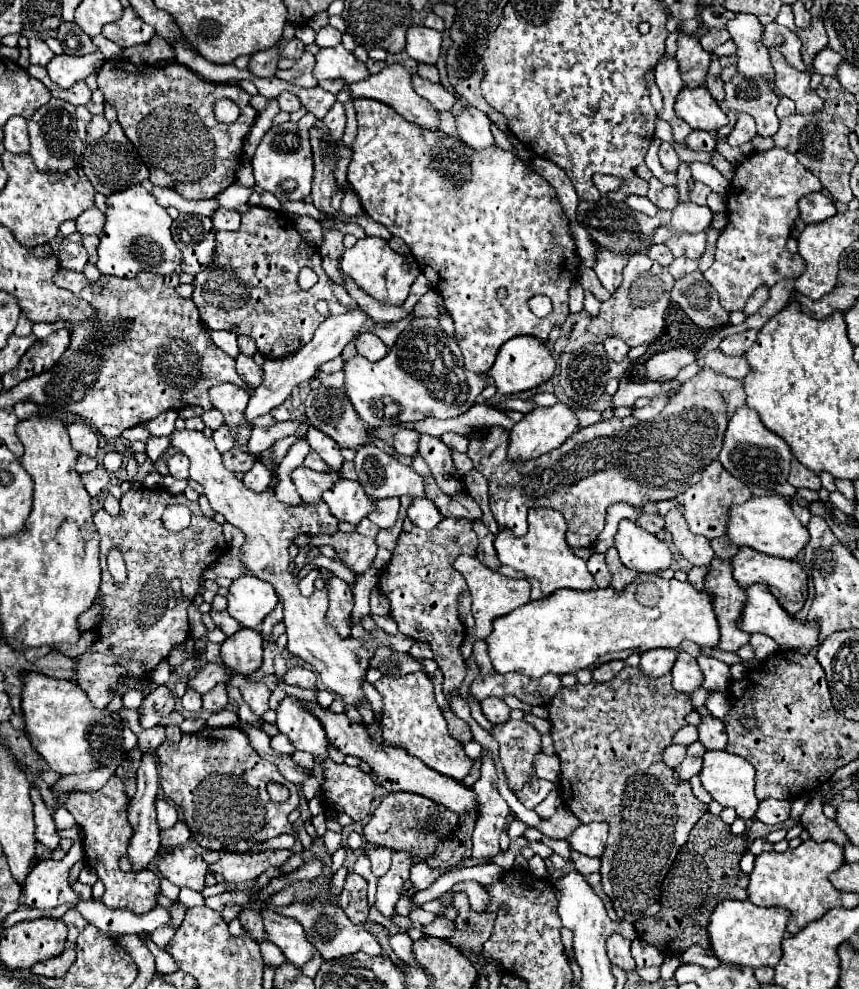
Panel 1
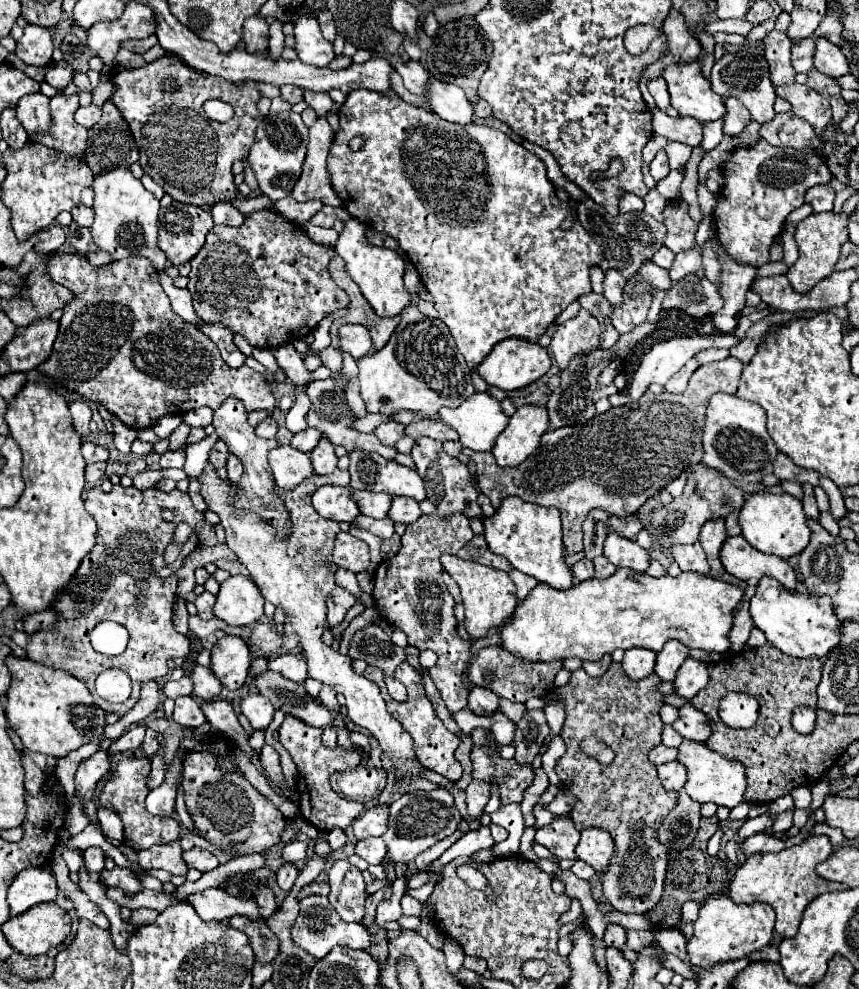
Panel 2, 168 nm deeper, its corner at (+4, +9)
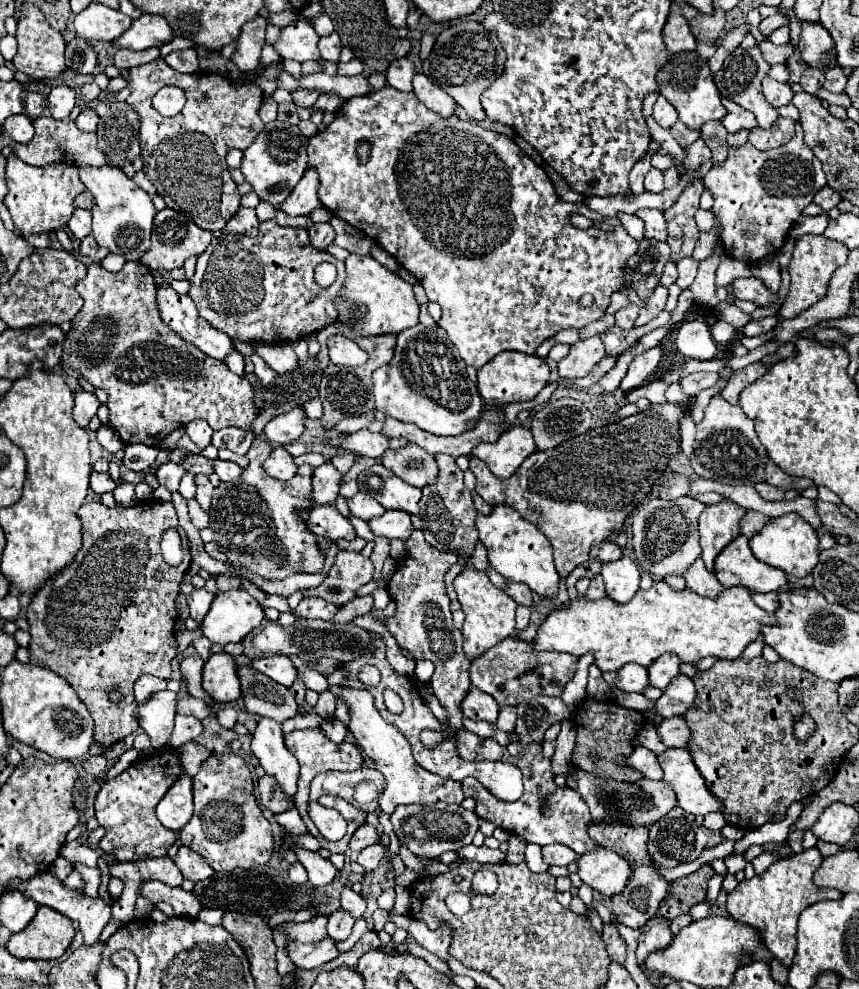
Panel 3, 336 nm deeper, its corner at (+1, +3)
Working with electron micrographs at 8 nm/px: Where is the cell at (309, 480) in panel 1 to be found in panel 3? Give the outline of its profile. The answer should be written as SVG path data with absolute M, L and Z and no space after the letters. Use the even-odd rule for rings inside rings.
M274 447L270 457L264 461L264 471L278 481L290 481L296 475L296 469L292 455L284 447Z

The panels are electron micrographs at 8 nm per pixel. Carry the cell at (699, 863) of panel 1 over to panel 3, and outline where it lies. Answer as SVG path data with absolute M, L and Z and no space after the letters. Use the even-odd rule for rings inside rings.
M704 865L700 871L682 877L670 885L670 895L660 903L662 915L666 919L676 919L680 913L690 911L692 905L706 899L708 893L708 881L714 875L714 869L710 865Z

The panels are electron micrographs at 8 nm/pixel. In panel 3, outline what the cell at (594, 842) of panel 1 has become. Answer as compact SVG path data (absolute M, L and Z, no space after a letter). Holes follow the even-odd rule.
M600 847L586 853L580 861L578 875L586 885L604 897L614 897L624 891L630 879L630 863L616 851Z

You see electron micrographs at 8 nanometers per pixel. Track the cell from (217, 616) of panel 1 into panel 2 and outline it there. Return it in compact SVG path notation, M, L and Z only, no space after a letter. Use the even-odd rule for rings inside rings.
M201 593L199 597L197 597L197 601L195 601L195 607L197 607L197 615L201 617L201 619L213 619L215 615L213 615L213 605L215 605L215 595L211 595L211 593Z

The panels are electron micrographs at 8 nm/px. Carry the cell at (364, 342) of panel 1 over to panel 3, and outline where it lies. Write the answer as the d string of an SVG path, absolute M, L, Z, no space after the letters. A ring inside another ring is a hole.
M344 335L328 337L328 357L336 365L362 365L366 363L368 355L362 351L354 341L346 339Z

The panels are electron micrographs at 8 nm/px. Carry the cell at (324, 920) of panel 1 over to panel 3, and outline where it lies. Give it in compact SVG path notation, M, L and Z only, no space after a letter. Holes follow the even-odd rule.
M324 939L320 943L310 943L310 945L298 943L298 941L288 941L286 951L288 951L290 961L300 969L314 969L314 967L320 967L320 965L332 961L334 957L338 957L336 941L332 941L332 939Z

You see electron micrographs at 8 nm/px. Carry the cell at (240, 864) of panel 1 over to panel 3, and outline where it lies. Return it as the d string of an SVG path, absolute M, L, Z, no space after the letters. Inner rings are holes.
M184 845L178 849L174 863L180 869L180 873L184 875L184 879L190 879L190 881L202 881L214 873L198 853L194 853L192 849L188 849Z

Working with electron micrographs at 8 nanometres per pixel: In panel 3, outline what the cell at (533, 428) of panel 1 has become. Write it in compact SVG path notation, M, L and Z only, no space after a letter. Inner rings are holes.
M510 427L506 429L496 443L480 443L468 455L470 459L478 457L488 465L488 469L498 477L510 477L522 461L536 451L532 433L524 427Z

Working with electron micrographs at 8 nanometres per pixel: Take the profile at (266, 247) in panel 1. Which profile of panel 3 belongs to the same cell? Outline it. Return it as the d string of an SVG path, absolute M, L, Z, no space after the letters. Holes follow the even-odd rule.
M266 221L260 223L260 233L256 237L234 233L214 237L208 249L198 257L196 273L188 281L188 295L202 319L214 329L226 331L230 337L248 343L286 343L288 339L318 333L334 323L338 315L334 297L342 289L344 279L344 261L314 249L306 229L290 229L280 227L276 221ZM324 261L338 269L336 281L326 289L314 281L314 267Z

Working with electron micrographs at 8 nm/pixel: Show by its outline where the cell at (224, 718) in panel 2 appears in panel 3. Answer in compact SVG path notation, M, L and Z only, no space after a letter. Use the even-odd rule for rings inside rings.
M182 697L178 701L178 715L192 715L196 719L206 719L210 715L210 707L202 699L194 697Z

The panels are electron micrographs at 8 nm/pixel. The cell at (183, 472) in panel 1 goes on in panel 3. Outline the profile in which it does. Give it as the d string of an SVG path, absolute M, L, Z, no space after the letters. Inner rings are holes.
M168 461L168 463L162 463L162 465L156 469L156 479L158 479L158 483L164 485L170 493L174 493L174 491L178 491L178 483L180 483L180 479L182 479L184 473L186 473L186 471L184 471L182 467L178 467L176 463Z

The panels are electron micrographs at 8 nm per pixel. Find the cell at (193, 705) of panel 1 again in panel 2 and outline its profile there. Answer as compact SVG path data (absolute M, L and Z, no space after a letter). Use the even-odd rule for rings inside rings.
M191 695L175 699L173 719L175 719L179 725L189 725L189 727L201 727L201 725L207 723L207 719L203 717L203 711L201 711L199 703L197 703Z

